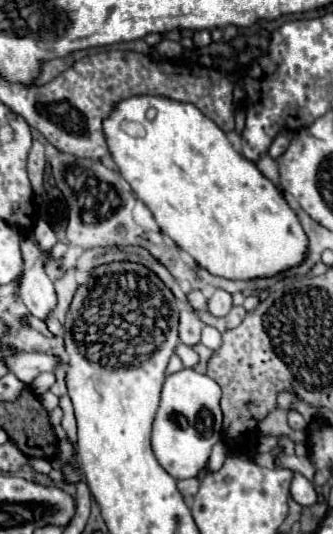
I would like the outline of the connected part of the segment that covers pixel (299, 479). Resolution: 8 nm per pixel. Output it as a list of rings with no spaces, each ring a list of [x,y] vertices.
[[[295,472],[295,480],[291,482],[291,496],[301,506],[311,506],[317,502],[315,486],[305,476],[301,476],[299,472]]]

